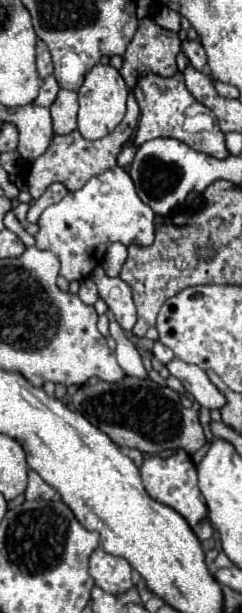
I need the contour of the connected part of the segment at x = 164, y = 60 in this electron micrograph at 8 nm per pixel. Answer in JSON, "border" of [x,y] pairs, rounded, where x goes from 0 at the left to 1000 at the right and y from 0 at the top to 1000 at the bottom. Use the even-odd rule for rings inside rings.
{"border":[[[628,28],[579,31],[579,44],[512,86],[512,106],[496,113],[496,122],[512,126],[521,139],[545,145],[570,135],[570,129],[603,119],[653,119],[669,126],[711,126],[719,119],[736,119],[727,90],[744,83],[744,73],[752,73],[752,67],[736,60],[736,54],[669,47]]]}

